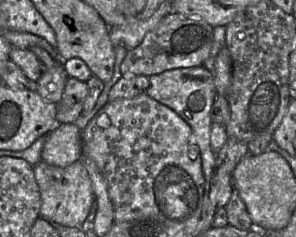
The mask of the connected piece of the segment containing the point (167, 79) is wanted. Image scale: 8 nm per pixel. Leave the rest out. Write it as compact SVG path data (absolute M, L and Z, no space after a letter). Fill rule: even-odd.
M196 66L166 70L148 78L150 85L145 90L145 93L154 100L171 108L190 126L200 149L205 186L209 186L210 190L216 159L216 155L210 145L211 125L214 122L211 116L211 109L217 95L212 73L203 66Z

